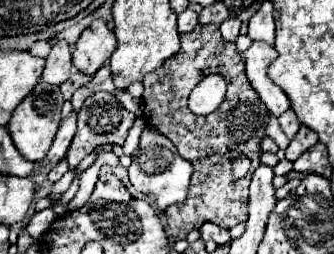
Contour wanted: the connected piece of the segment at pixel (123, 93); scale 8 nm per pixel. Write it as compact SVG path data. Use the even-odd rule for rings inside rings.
M117 90L116 98L127 111L134 113L136 117L143 115L140 101L132 97L127 90Z

